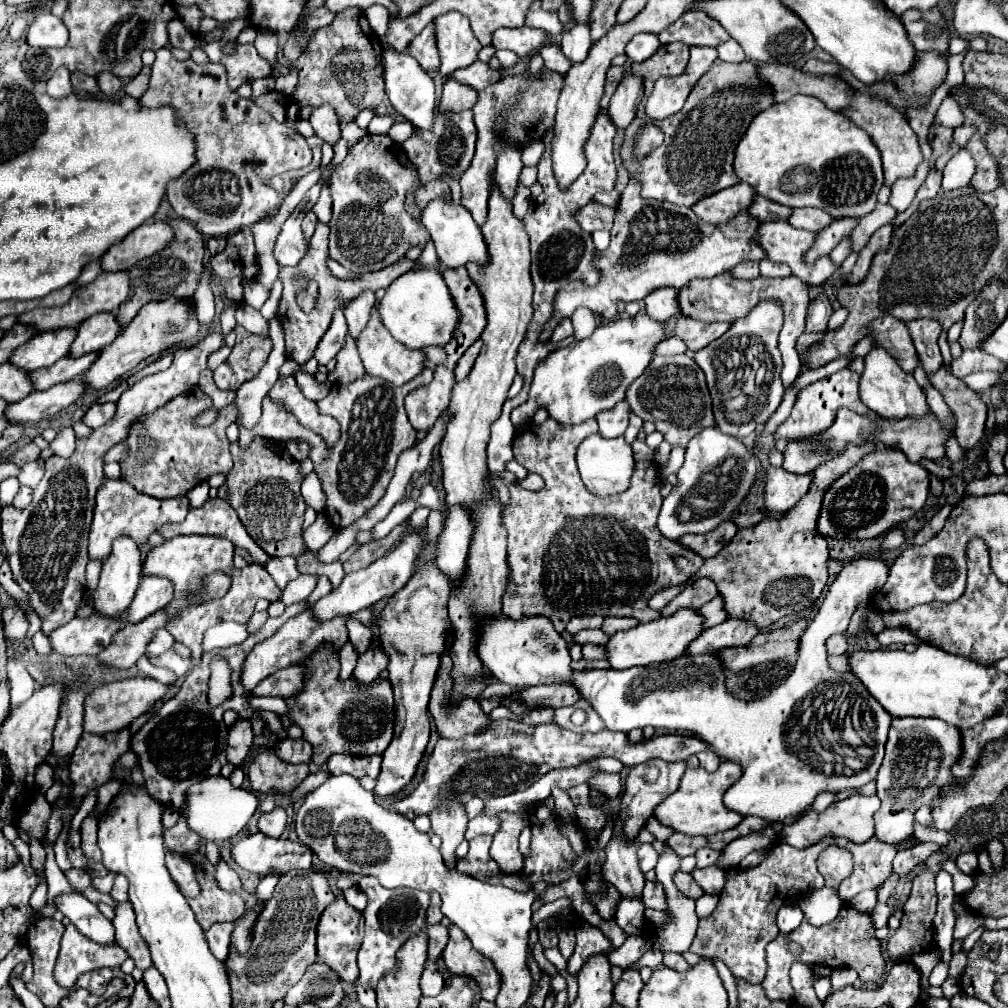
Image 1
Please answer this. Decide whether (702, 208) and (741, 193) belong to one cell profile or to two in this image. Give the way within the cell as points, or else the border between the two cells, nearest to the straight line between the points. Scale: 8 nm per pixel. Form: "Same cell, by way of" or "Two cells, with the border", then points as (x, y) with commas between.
Same cell, by way of (701, 207)

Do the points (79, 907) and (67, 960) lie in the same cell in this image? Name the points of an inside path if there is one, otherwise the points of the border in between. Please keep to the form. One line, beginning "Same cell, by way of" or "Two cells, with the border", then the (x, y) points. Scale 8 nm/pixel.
Two cells, with the border (71, 923), (86, 938), (98, 944), (112, 945), (115, 943)

